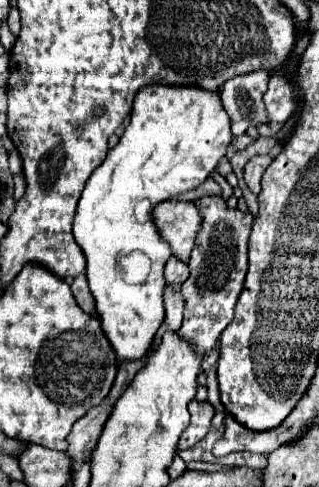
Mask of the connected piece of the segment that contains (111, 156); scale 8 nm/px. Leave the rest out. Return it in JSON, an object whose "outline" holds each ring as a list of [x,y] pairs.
{"outline":[[[172,85],[144,87],[134,99],[130,123],[124,135],[118,145],[110,149],[106,161],[96,169],[96,173],[92,173],[78,201],[72,235],[86,257],[88,287],[94,295],[102,331],[116,353],[118,365],[124,361],[144,359],[164,321],[164,265],[172,251],[154,225],[154,207],[204,183],[218,161],[226,155],[232,141],[228,115],[220,109],[218,95],[220,93],[204,93],[204,89],[176,89]]]}

